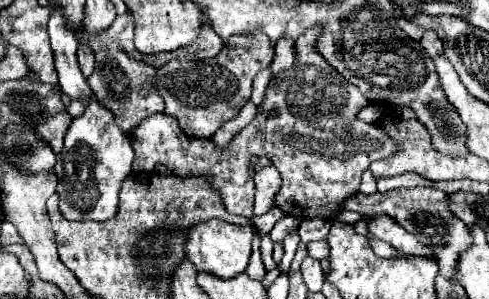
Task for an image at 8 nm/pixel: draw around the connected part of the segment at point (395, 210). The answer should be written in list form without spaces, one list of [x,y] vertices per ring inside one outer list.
[[[415,186],[415,188],[395,188],[389,192],[375,192],[369,196],[357,194],[349,198],[347,210],[359,212],[359,214],[387,214],[395,218],[407,232],[415,234],[417,240],[425,246],[431,246],[435,250],[435,258],[439,262],[439,274],[447,278],[449,282],[459,282],[457,280],[457,260],[461,252],[469,250],[473,244],[473,236],[469,228],[451,214],[447,206],[447,196],[441,190],[435,188],[425,188],[425,186]]]

